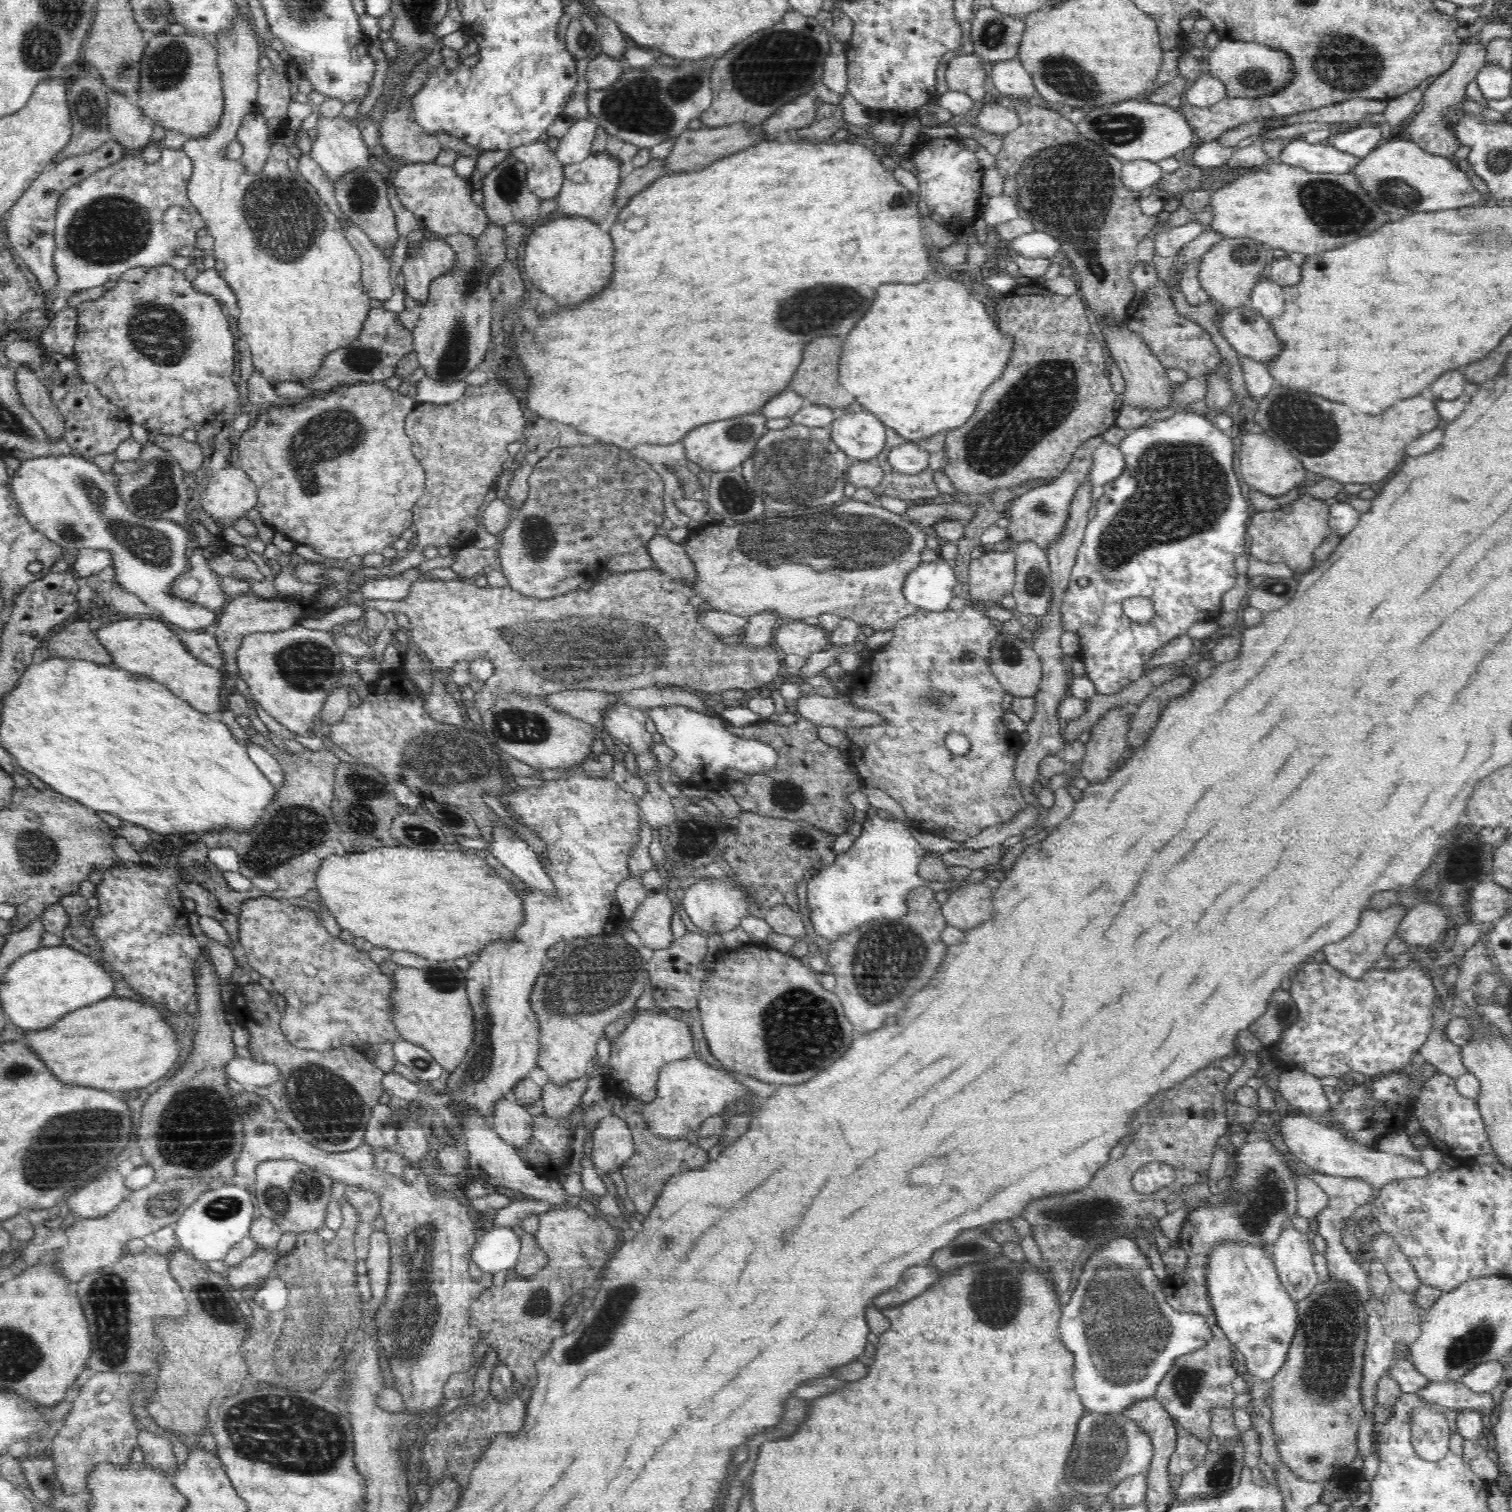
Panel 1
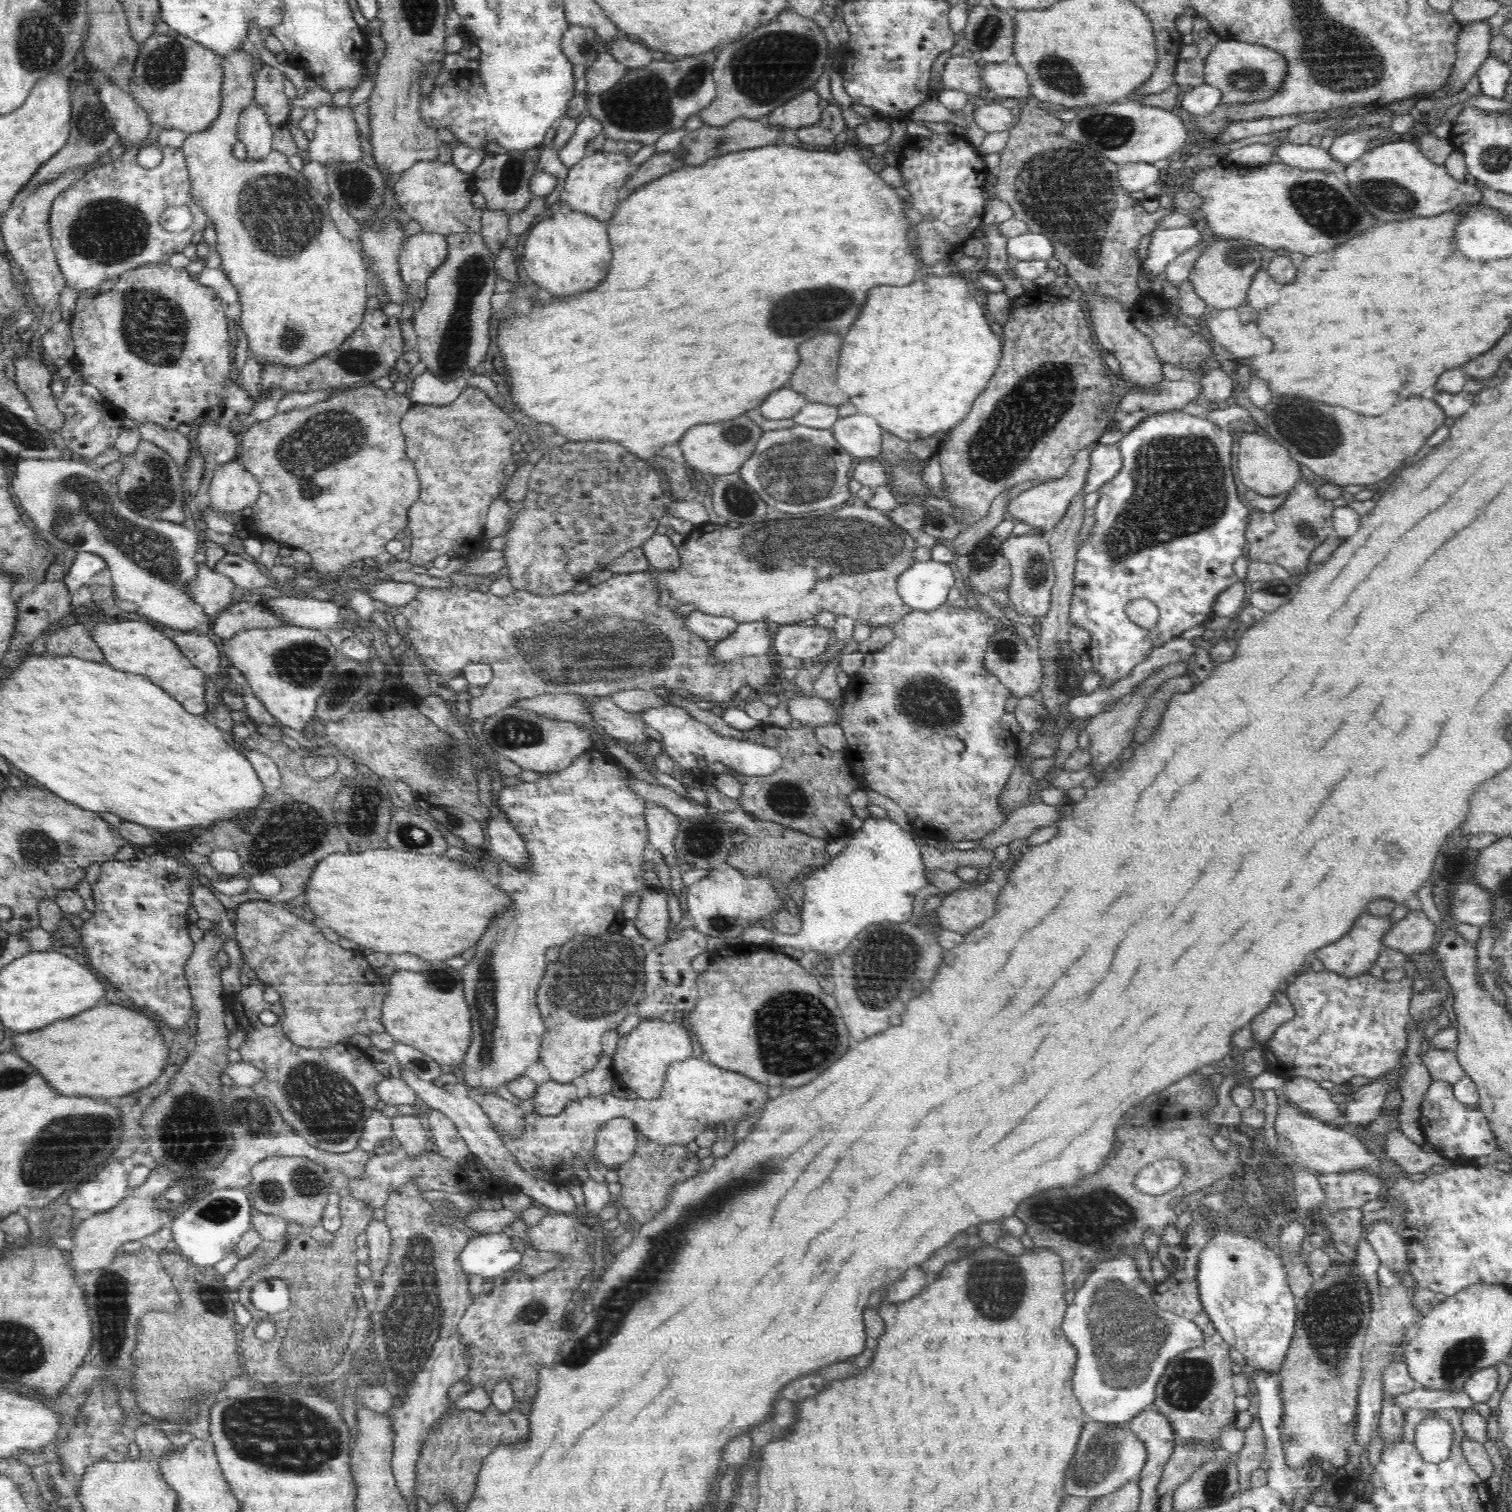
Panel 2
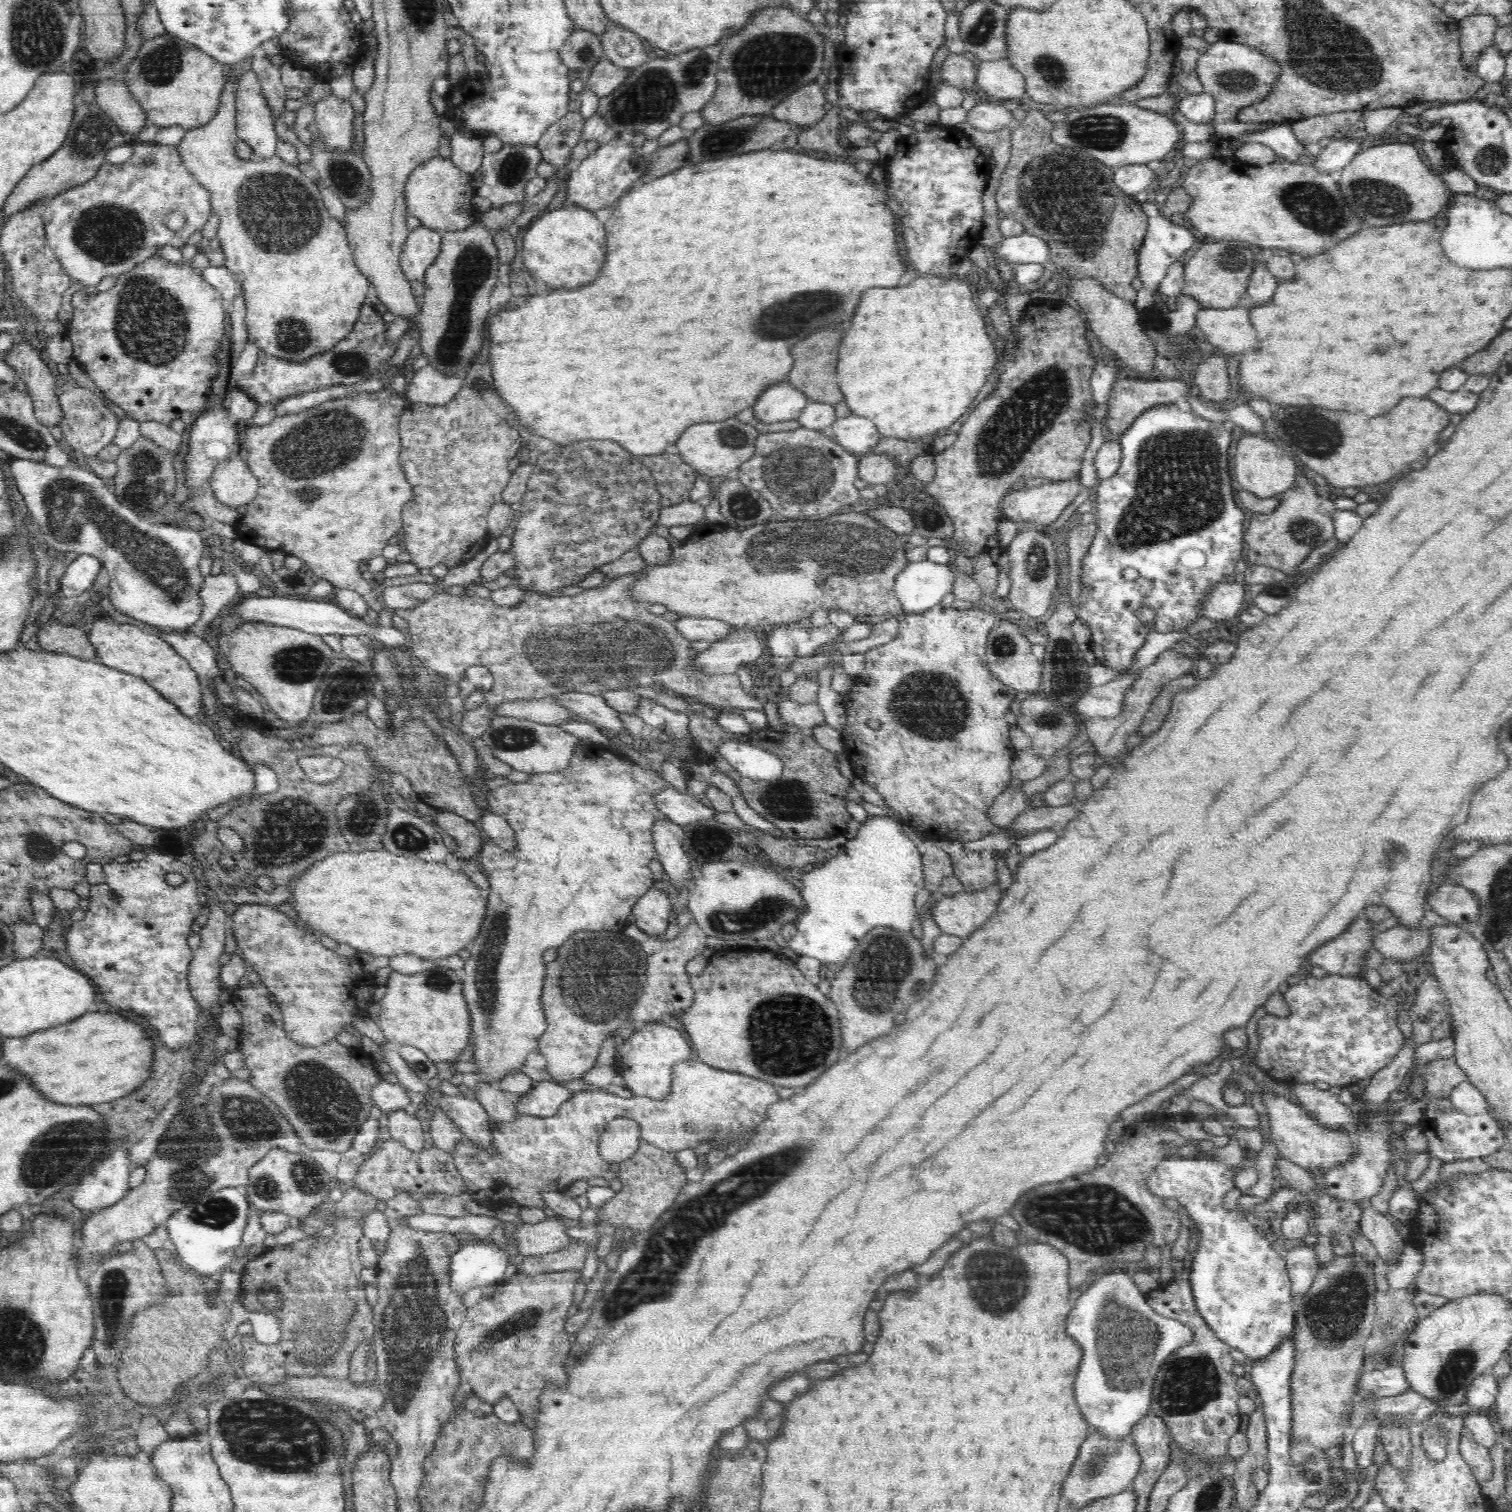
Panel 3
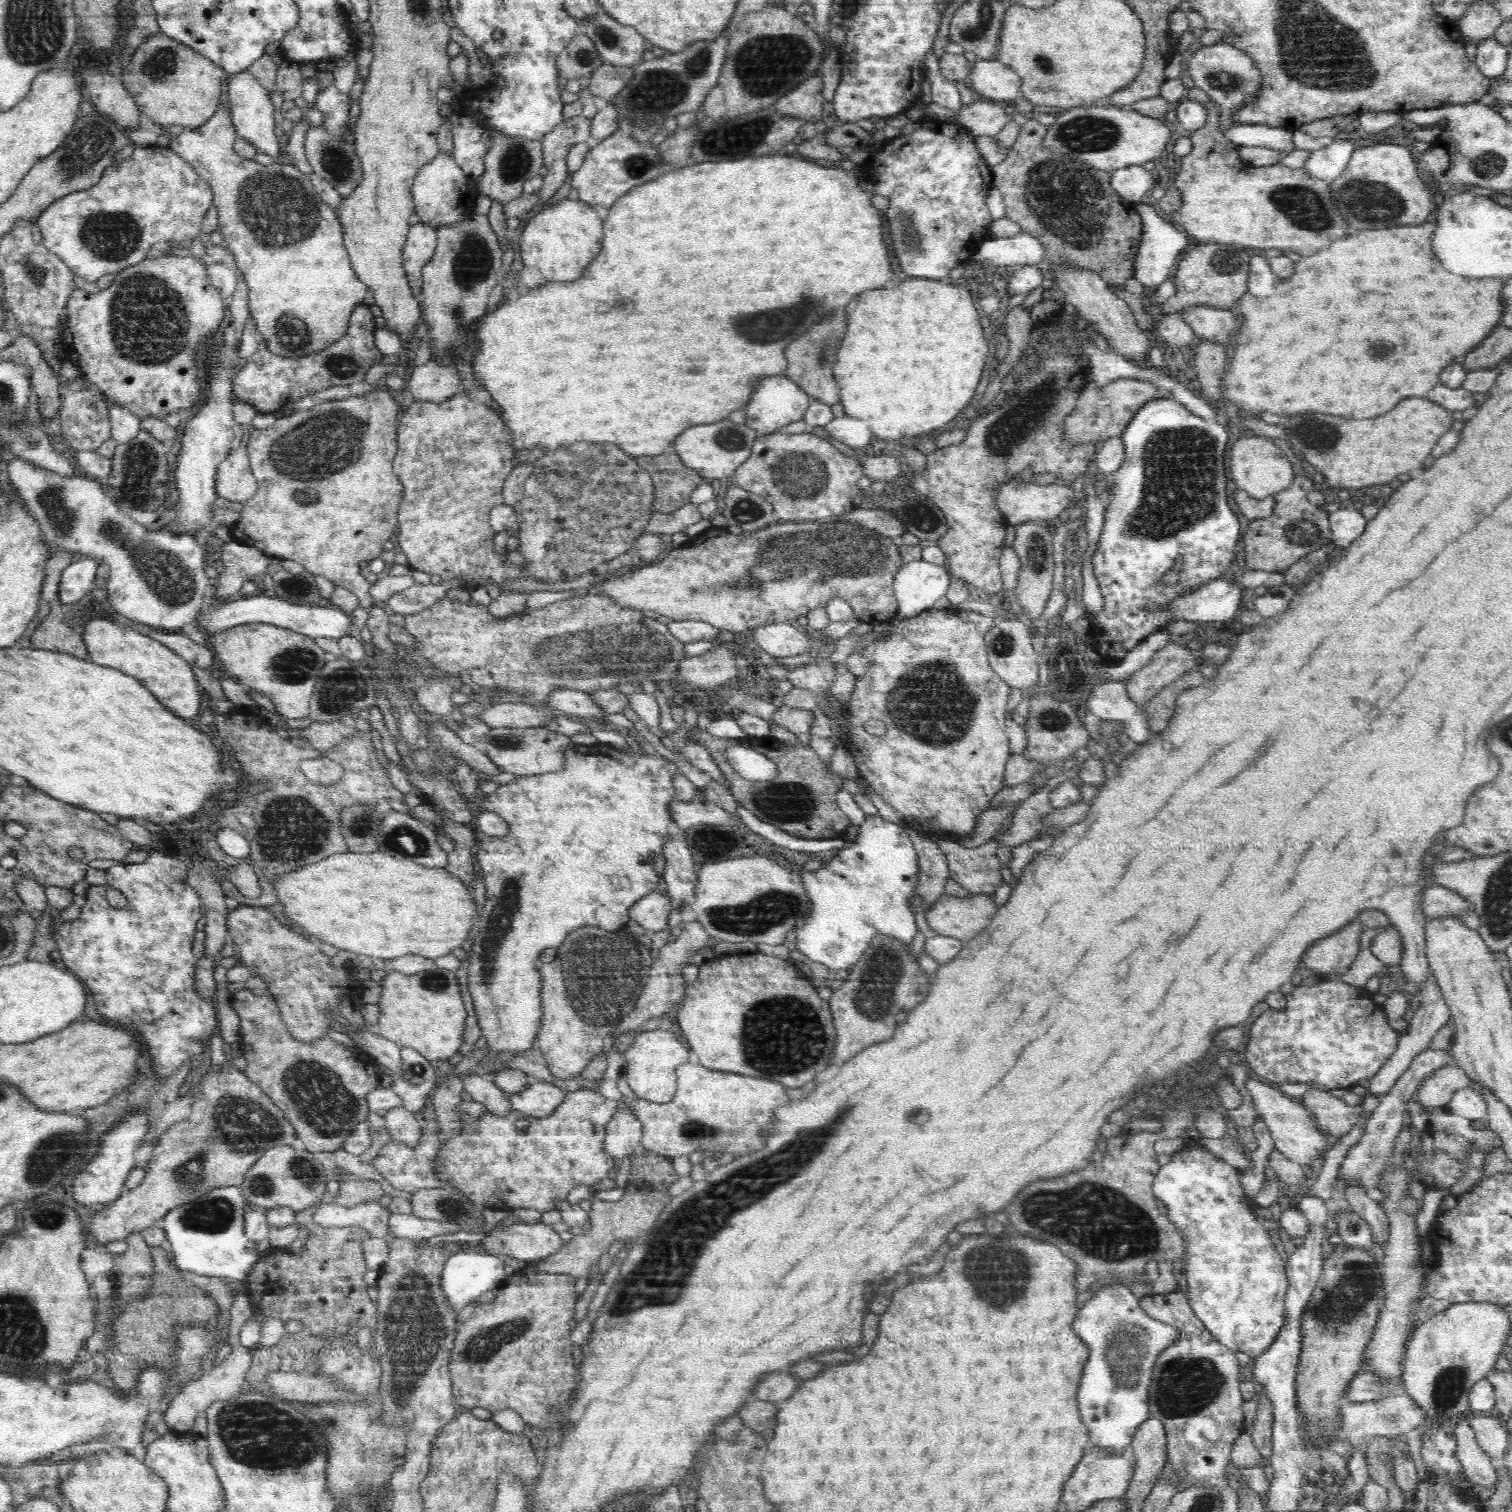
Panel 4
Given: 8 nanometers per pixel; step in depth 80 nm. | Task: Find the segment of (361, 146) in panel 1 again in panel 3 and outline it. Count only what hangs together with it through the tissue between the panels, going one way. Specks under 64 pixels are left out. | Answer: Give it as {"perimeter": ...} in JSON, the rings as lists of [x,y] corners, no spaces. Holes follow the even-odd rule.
{"perimeter":[[[333,93],[315,103],[314,122],[326,147],[354,152],[354,111],[348,99]]]}

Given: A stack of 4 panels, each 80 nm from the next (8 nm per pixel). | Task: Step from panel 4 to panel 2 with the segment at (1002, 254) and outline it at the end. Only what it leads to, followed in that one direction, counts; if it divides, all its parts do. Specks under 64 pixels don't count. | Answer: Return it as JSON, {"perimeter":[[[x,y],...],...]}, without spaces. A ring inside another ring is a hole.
{"perimeter":[[[1032,232],[1007,240],[1006,251],[1012,261],[1048,261],[1054,247],[1047,236]]]}

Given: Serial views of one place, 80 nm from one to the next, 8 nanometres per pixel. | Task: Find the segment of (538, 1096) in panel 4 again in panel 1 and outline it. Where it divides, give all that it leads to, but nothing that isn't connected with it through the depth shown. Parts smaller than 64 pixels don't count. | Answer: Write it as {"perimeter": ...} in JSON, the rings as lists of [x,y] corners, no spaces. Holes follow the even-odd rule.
{"perimeter":[[[586,1076],[571,1080],[562,1087],[550,1082],[546,1083],[541,1094],[545,1115],[556,1120],[568,1120],[586,1092],[588,1092]]]}

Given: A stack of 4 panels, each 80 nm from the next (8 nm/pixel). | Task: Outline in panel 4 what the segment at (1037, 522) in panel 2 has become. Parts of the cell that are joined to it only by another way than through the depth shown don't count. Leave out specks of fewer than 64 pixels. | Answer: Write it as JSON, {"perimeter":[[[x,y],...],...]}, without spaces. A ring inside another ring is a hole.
{"perimeter":[[[1017,478],[1000,486],[998,495],[995,496],[995,505],[1007,520],[1008,527],[1014,527],[1030,521],[1045,523],[1054,517],[1064,516],[1069,510],[1068,504],[1073,496],[1074,491],[1067,483],[1054,482],[1042,485],[1031,481],[1019,481]]]}

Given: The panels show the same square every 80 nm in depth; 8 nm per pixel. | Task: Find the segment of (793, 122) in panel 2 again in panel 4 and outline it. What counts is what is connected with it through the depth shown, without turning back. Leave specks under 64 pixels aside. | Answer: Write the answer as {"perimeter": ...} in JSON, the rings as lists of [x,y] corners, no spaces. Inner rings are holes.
{"perimeter":[[[816,74],[810,79],[803,80],[796,88],[787,92],[772,107],[780,115],[788,115],[794,119],[802,119],[804,122],[812,122],[820,119],[822,106],[826,101],[823,97],[822,77]]]}

